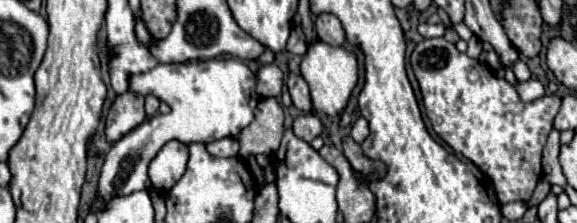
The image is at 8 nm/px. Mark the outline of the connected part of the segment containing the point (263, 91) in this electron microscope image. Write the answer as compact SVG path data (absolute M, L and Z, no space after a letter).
M264 65L258 71L258 95L260 97L280 97L284 85L284 75L278 65Z

